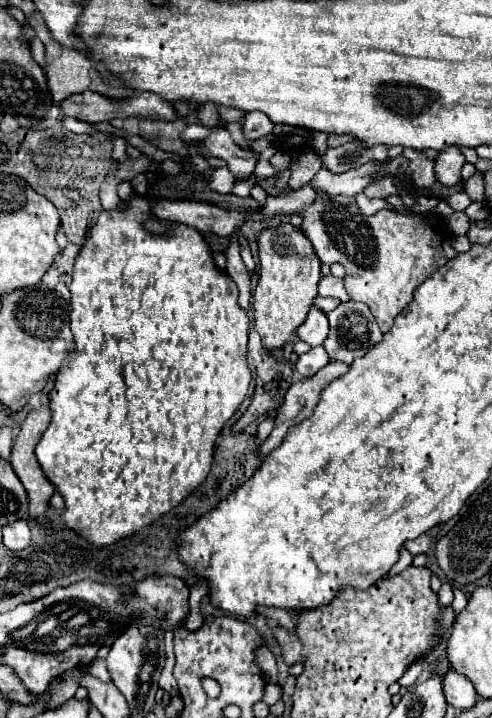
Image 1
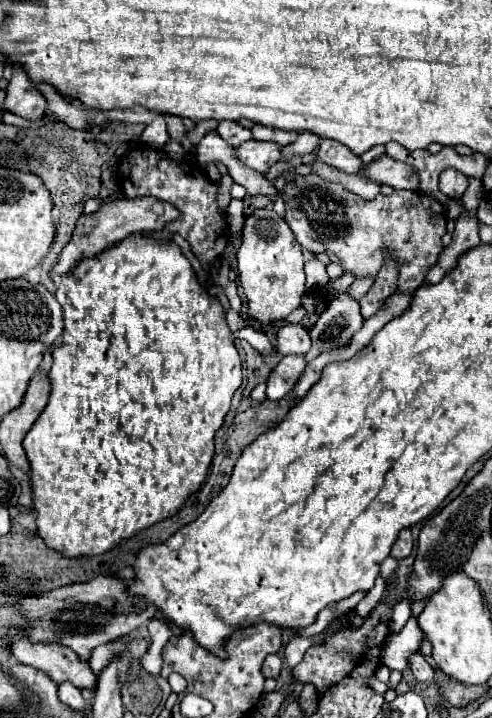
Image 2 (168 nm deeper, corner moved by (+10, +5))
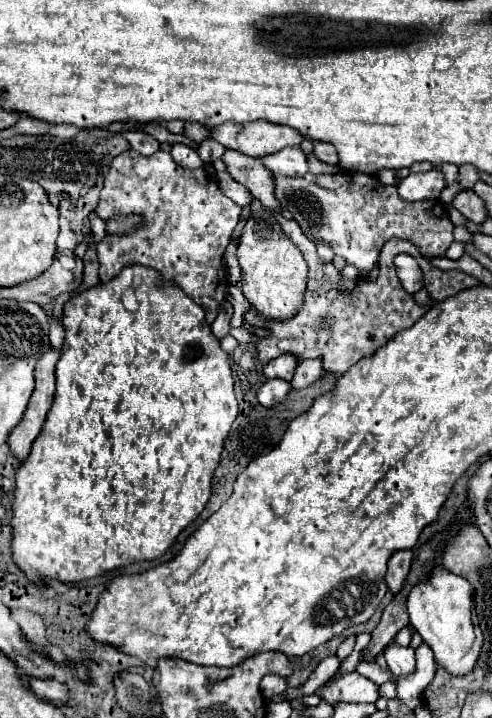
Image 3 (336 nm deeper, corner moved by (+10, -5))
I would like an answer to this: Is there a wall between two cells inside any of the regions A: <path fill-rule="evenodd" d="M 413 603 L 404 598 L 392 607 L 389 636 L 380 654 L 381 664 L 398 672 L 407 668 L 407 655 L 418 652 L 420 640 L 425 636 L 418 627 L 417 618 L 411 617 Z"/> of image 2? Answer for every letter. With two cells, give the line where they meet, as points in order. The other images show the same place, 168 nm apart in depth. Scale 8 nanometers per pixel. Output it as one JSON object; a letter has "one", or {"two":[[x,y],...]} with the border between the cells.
{"A":{"two":[[410,616],[400,631],[389,635]]}}

